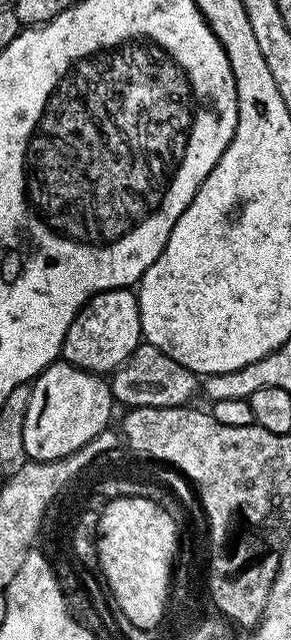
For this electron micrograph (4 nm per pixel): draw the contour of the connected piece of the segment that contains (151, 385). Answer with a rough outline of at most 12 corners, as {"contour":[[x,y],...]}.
{"contour":[[142,341],[109,378],[123,408],[187,407],[201,380]]}

